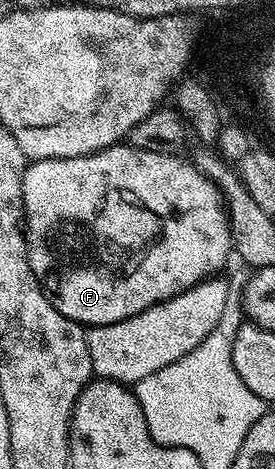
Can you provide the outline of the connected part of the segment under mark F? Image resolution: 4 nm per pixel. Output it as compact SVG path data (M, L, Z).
M116 145L107 147L103 151L96 151L94 155L78 155L75 159L36 159L28 162L27 172L23 174L23 217L25 220L25 234L27 237L27 252L29 253L29 265L33 269L33 273L37 277L40 287L47 292L47 299L53 305L53 309L57 309L65 317L69 317L75 323L82 323L87 327L100 327L101 325L109 325L121 321L125 317L133 317L137 313L141 313L145 309L149 309L158 303L164 303L167 299L171 299L175 295L179 295L182 291L187 291L203 280L214 276L216 273L222 272L227 266L227 258L233 250L231 245L231 230L227 224L227 213L222 196L219 194L218 188L195 166L189 163L182 163L175 156L175 153L165 151L146 151L145 149L136 149L130 145Z

